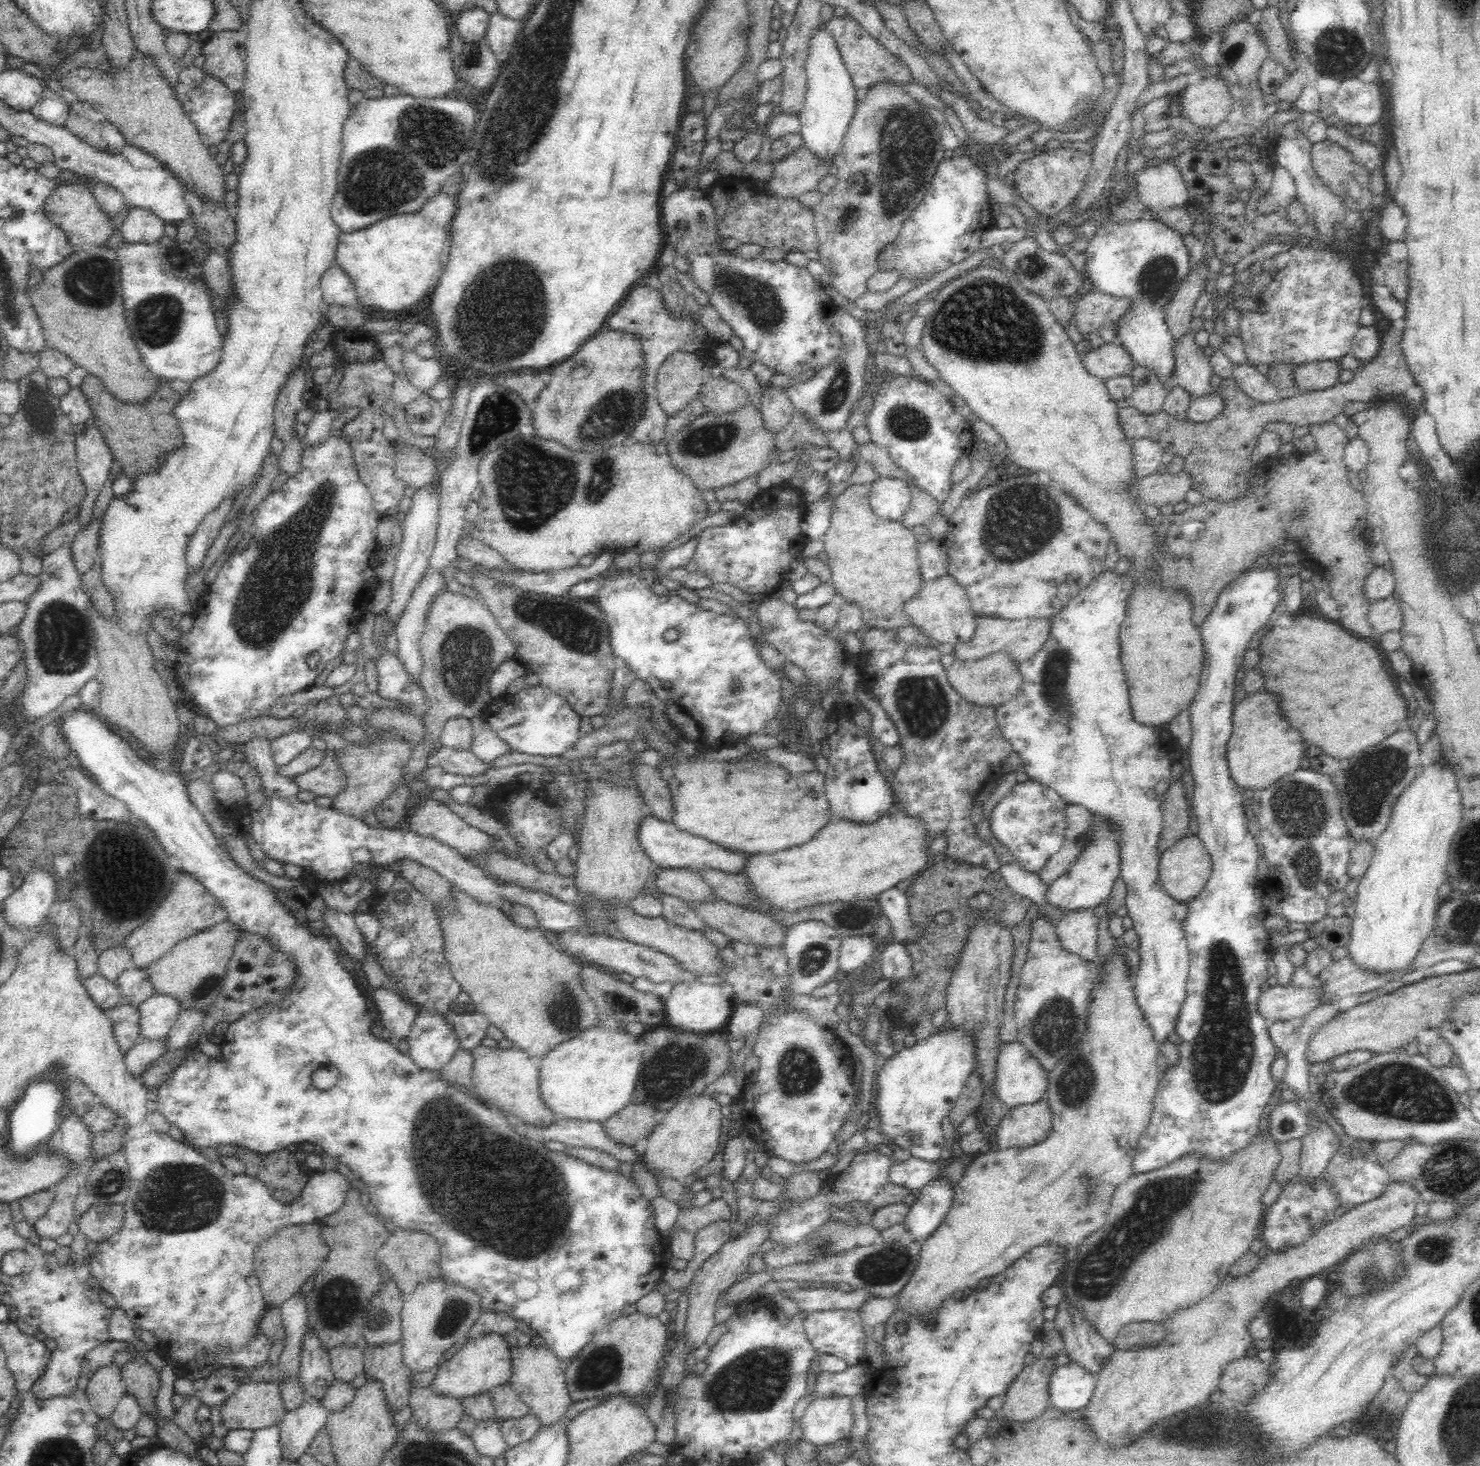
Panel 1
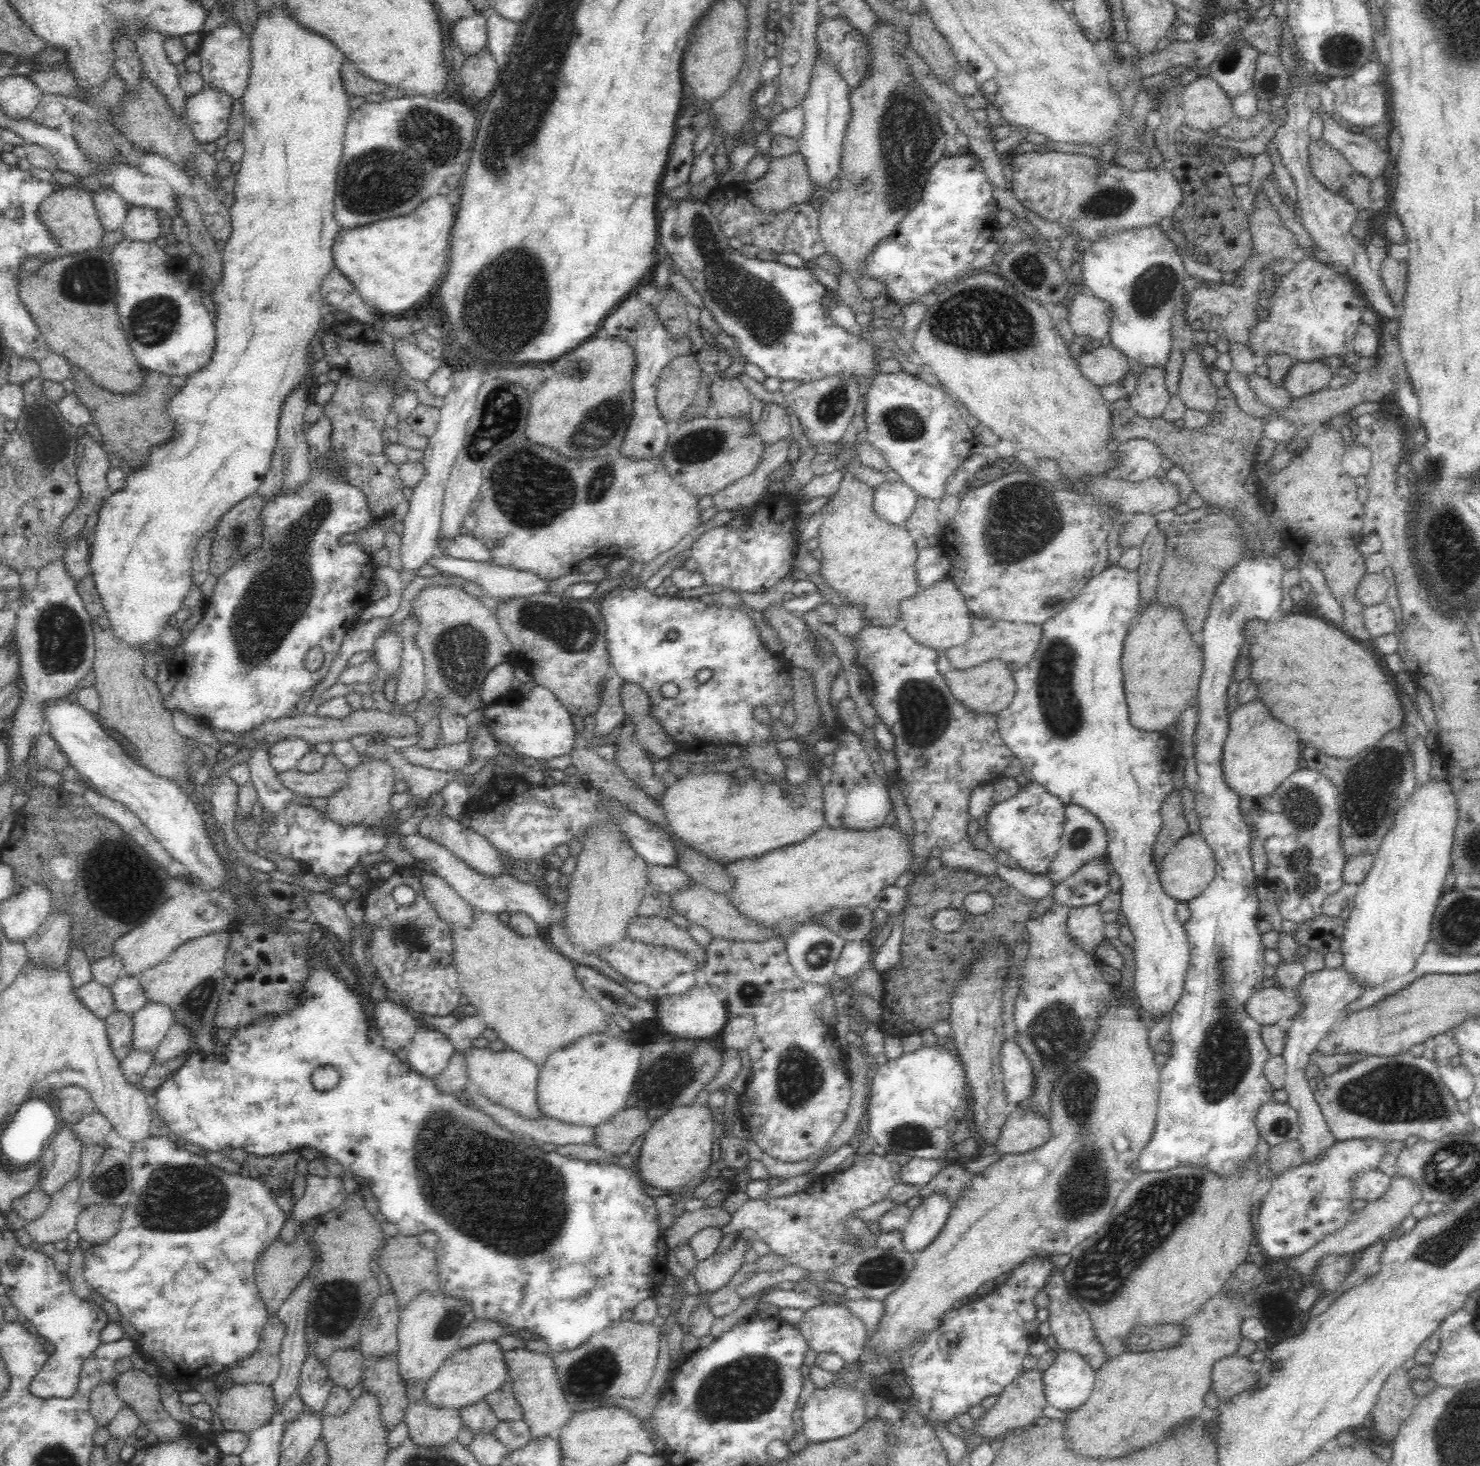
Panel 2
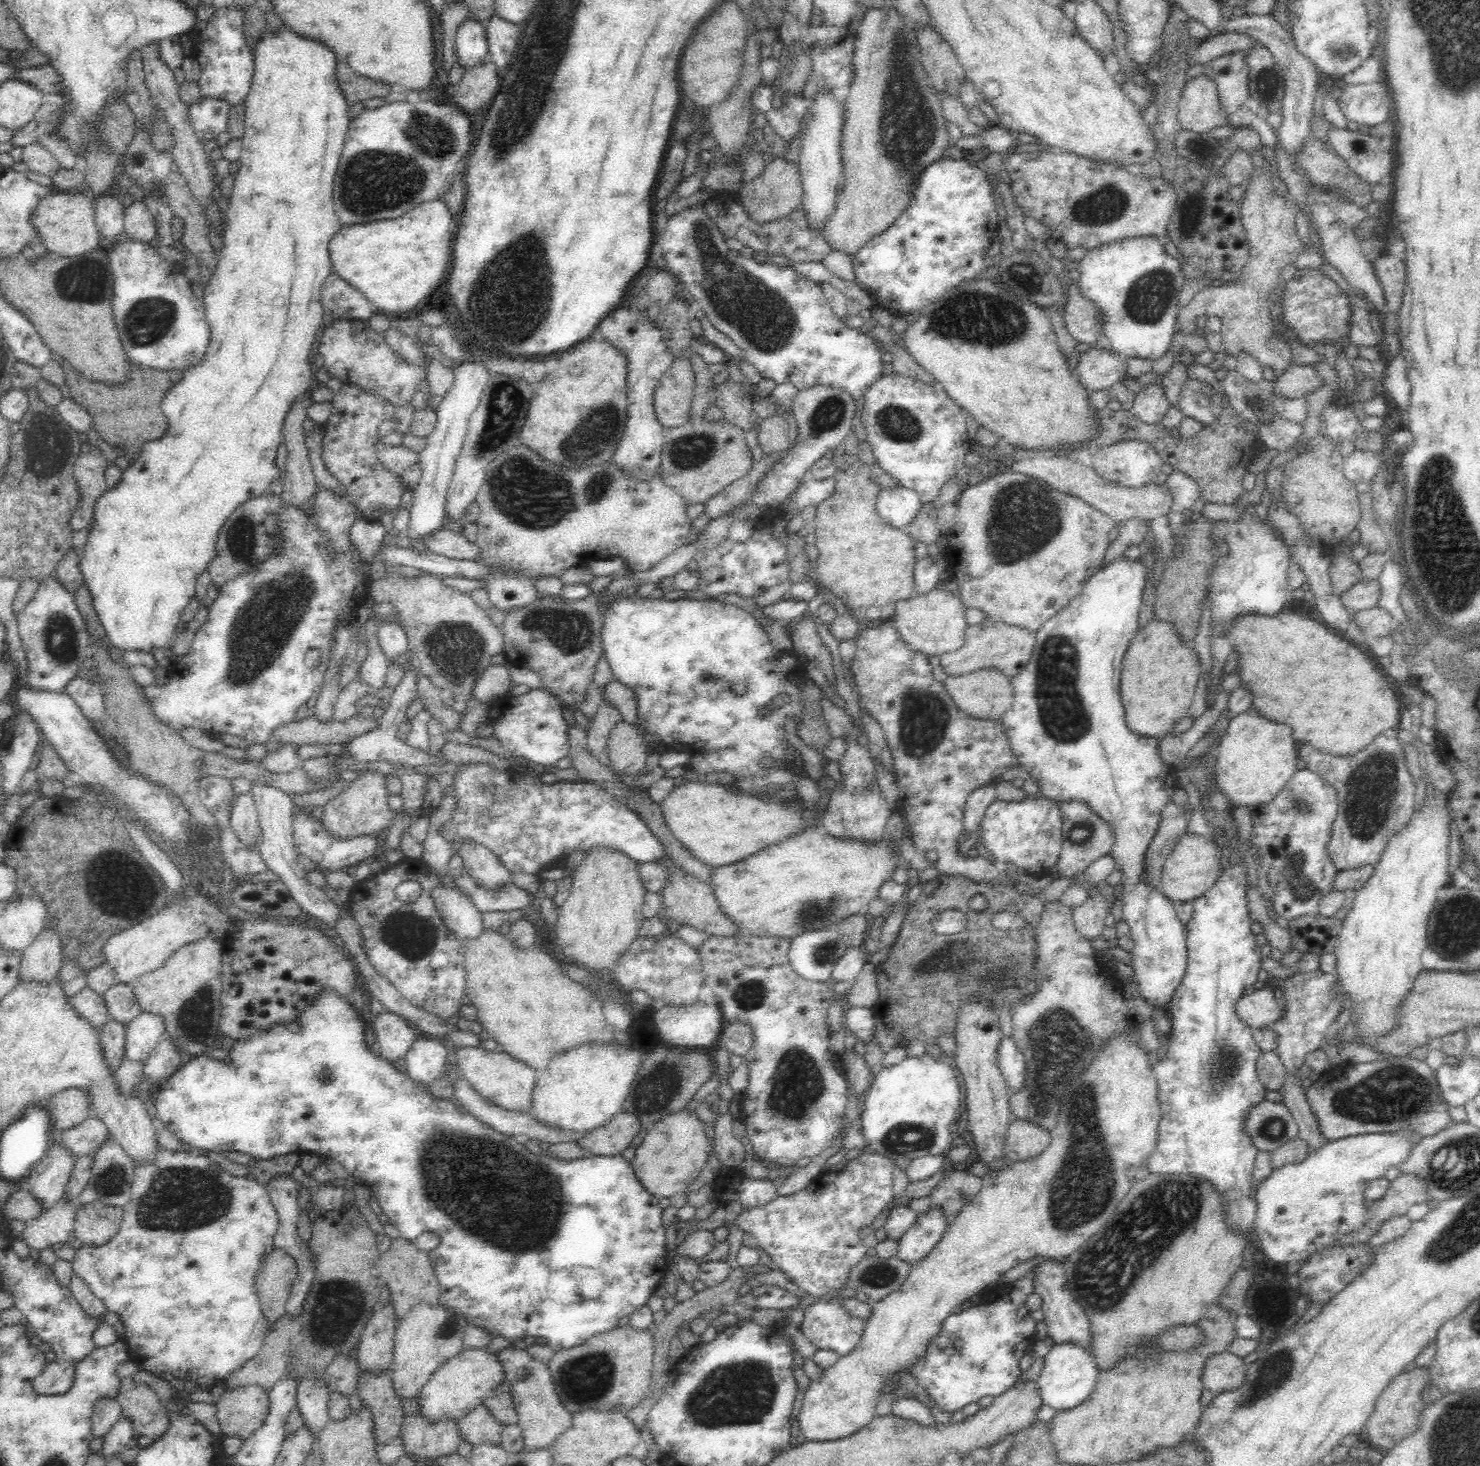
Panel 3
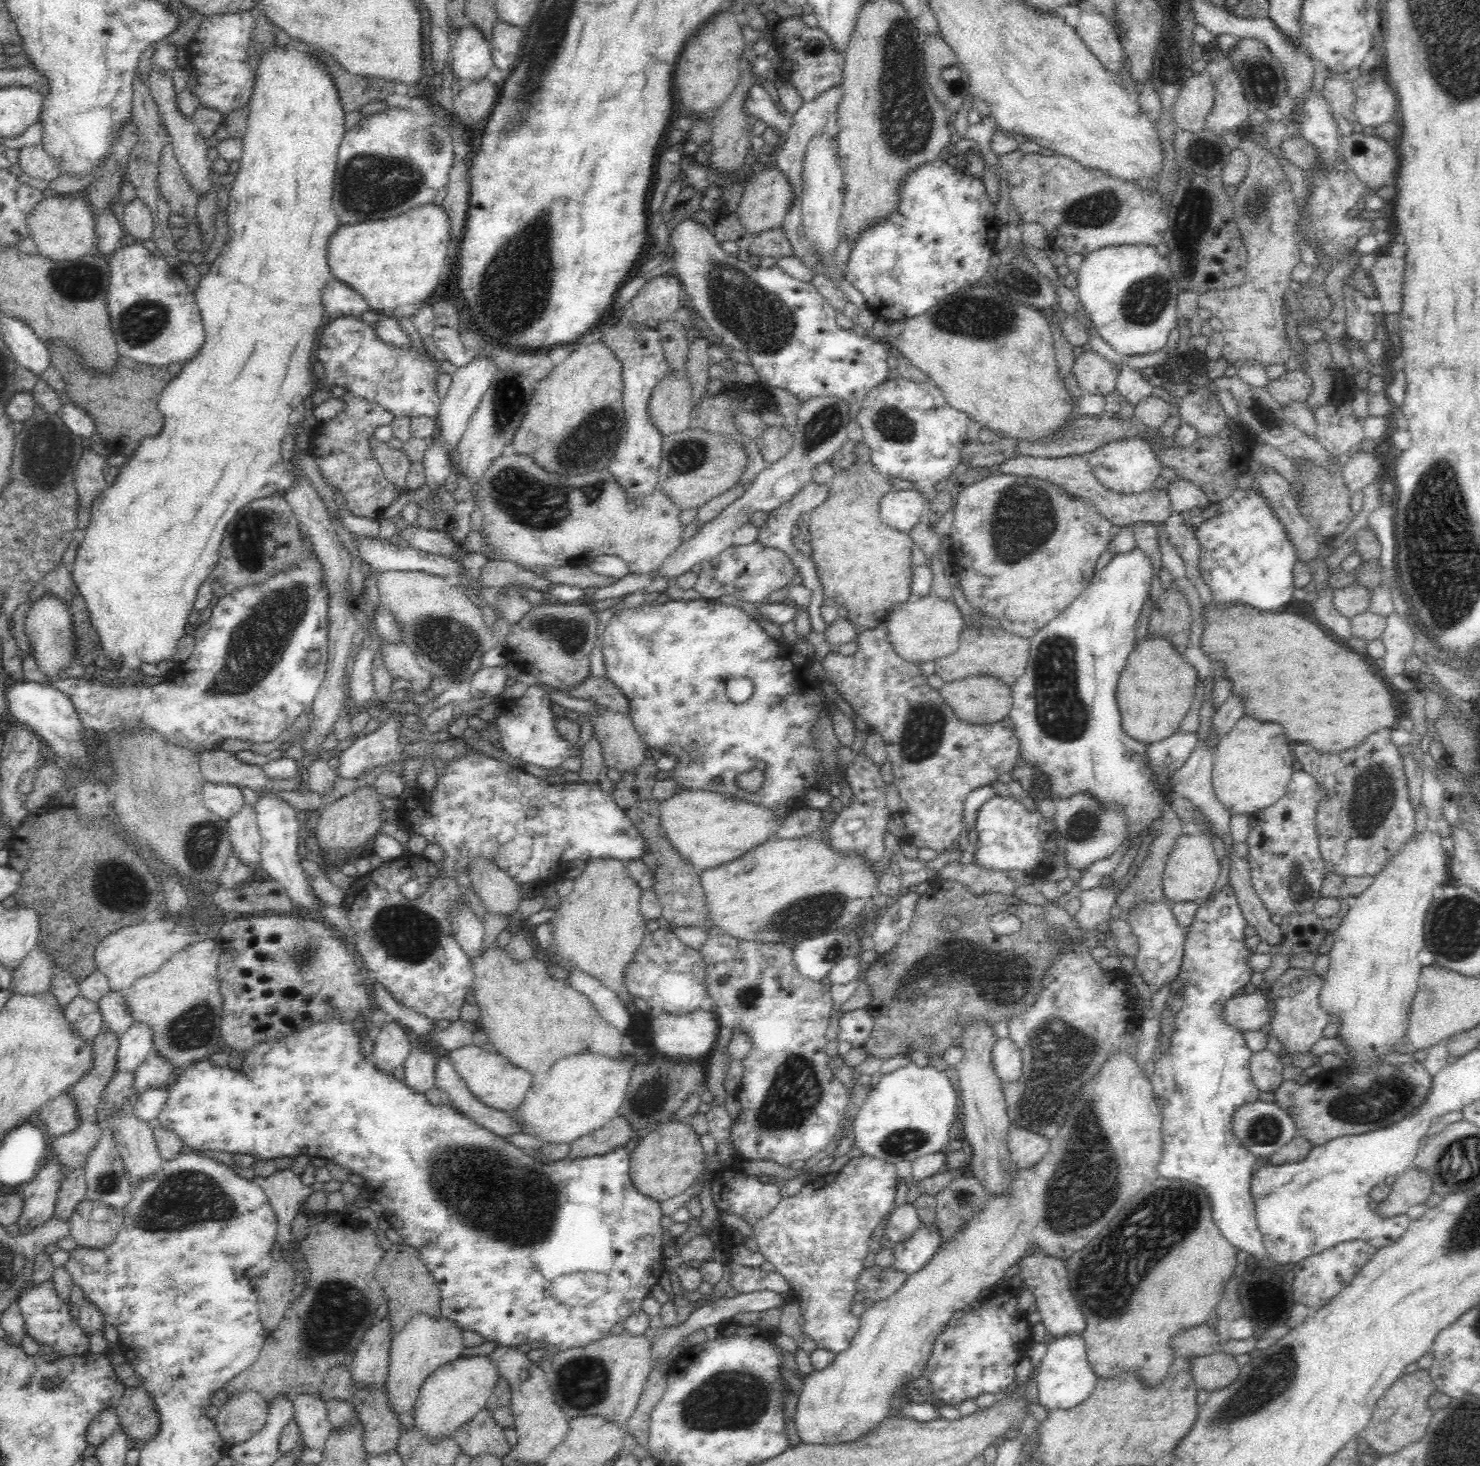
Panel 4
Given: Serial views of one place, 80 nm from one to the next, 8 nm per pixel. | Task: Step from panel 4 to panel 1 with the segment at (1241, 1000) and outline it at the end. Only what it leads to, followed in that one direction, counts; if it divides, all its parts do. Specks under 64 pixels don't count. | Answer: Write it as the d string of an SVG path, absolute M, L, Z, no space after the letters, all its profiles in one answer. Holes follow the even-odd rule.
M1275 985L1259 995L1258 1015L1270 1023L1286 1022L1302 1017L1321 1004L1321 994L1316 988Z

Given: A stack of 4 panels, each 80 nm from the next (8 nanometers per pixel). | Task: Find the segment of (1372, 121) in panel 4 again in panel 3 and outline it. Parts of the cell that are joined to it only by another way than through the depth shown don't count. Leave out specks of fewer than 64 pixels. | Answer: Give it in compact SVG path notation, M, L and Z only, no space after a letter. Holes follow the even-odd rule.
M1385 83L1343 85L1339 96L1338 109L1341 109L1353 127L1364 125L1374 127L1393 119L1393 96L1390 96Z

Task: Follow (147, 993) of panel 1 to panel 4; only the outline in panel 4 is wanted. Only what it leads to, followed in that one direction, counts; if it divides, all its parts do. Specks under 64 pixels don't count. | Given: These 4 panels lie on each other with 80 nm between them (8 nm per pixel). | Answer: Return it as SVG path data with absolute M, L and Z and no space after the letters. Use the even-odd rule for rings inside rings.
M109 992L98 1002L103 1019L102 1032L114 1032L120 1036L134 1024L123 996L124 994L118 992Z

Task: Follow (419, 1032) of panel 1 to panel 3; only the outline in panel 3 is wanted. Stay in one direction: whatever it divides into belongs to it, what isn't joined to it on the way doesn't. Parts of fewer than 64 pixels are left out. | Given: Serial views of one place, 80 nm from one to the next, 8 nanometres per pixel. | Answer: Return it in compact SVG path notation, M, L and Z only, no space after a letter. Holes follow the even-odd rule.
M418 1035L404 1058L406 1075L414 1083L429 1086L441 1076L442 1068L446 1064L446 1056L448 1056L448 1048L440 1038Z

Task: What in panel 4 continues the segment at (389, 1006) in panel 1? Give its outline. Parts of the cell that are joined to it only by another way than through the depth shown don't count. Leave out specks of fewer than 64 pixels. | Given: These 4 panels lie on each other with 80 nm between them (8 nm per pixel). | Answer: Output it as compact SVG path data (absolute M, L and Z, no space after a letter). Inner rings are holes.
M388 1021L375 1039L373 1054L369 1058L376 1069L392 1075L398 1066L404 1064L412 1049L408 1032L403 1026Z

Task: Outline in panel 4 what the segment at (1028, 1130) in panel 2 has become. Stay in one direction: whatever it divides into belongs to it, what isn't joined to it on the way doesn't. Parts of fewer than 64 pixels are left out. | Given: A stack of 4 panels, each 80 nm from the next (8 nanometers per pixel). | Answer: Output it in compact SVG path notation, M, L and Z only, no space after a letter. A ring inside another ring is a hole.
M1020 1127L1009 1130L1008 1148L1014 1169L1032 1168L1049 1151L1050 1140L1038 1133Z

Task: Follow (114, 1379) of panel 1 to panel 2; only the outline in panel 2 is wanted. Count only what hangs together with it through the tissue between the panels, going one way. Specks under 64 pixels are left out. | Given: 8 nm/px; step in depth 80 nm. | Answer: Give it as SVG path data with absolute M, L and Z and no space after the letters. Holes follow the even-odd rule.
M104 1383L96 1387L90 1397L91 1415L98 1427L106 1428L114 1420L118 1411L123 1407L123 1402L117 1395L116 1384Z

